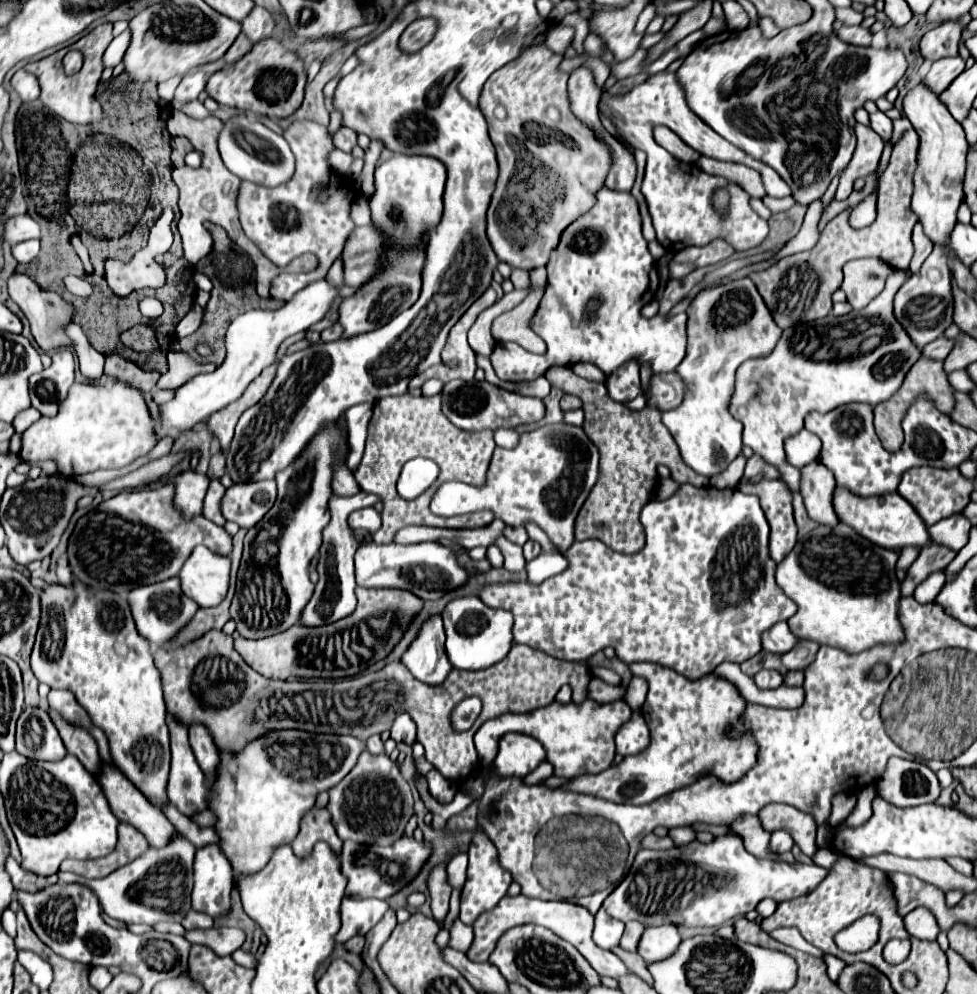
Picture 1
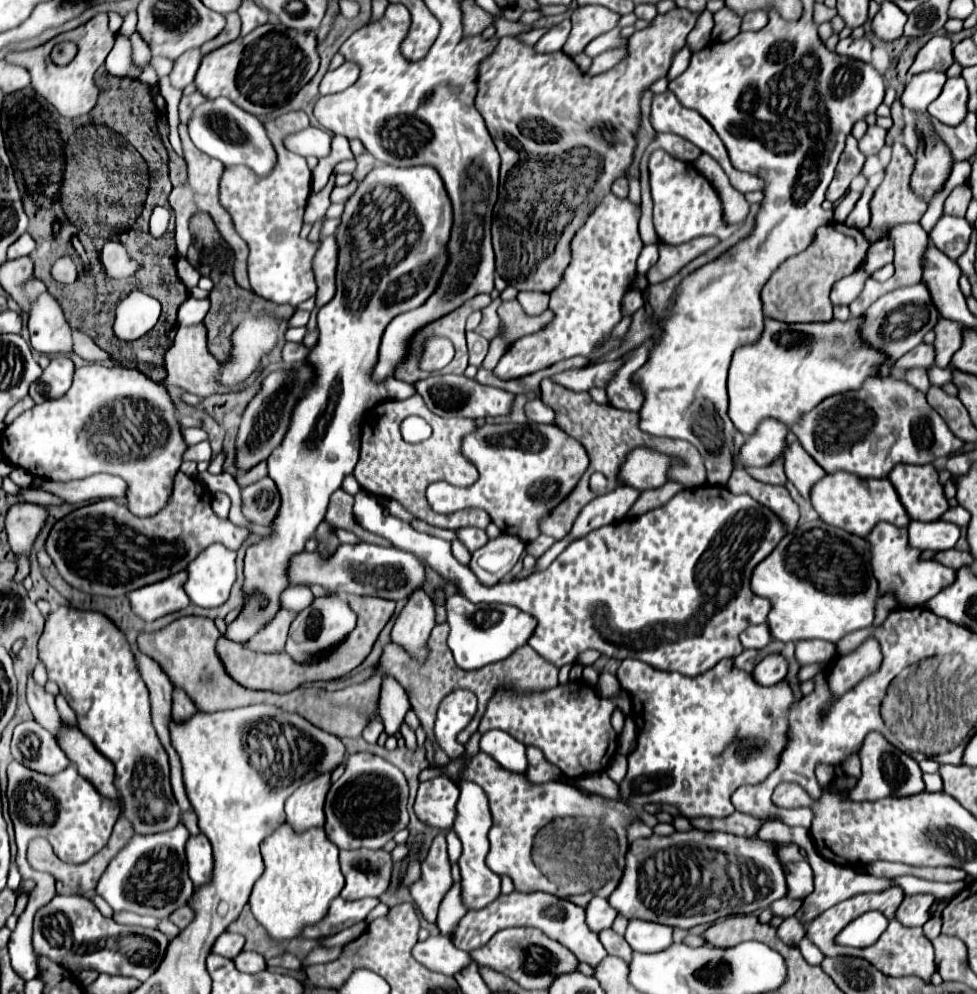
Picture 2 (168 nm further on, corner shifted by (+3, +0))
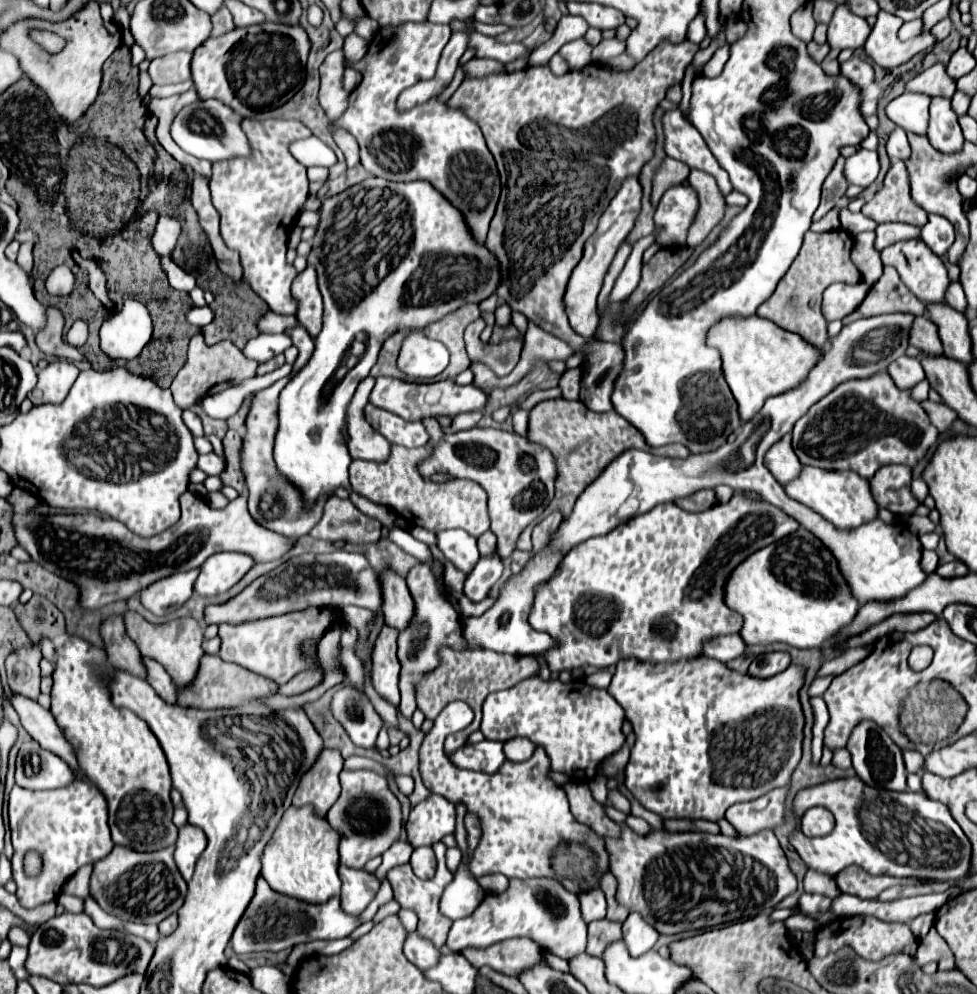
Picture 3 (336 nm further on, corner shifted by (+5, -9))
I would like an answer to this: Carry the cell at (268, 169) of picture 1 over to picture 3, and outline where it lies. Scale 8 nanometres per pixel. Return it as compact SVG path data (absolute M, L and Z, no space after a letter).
M196 100L194 104L184 106L176 114L170 134L184 152L202 160L218 162L218 160L228 160L232 156L248 156L250 146L246 134L240 128L240 120L242 116L236 114L230 106L222 104L220 100Z

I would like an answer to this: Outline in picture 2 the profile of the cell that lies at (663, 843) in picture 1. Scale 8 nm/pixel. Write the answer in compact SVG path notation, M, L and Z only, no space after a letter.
M638 821L638 825L630 825L628 829L628 841L634 843L636 839L646 839L646 837L652 837L652 829L646 827L644 823Z

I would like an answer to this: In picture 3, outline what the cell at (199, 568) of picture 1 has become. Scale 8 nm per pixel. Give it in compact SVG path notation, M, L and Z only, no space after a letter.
M240 552L214 554L200 568L200 576L194 590L202 596L214 596L230 590L250 568L254 566L252 556Z

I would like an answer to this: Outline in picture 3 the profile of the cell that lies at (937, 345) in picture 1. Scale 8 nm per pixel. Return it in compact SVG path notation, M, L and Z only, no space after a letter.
M900 356L896 358L890 366L888 366L888 374L894 380L894 384L900 390L910 390L914 388L918 382L924 380L924 370L920 366L918 358L910 358L910 356Z

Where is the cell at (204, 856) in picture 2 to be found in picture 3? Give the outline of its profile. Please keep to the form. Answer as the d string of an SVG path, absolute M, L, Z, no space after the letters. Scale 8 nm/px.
M184 824L180 828L180 836L176 842L174 860L176 860L176 866L186 882L192 878L194 866L196 866L200 854L204 852L204 848L206 848L204 830L200 830L198 826L192 826L192 824Z

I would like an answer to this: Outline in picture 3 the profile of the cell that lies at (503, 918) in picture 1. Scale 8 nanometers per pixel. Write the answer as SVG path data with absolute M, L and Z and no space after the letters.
M512 878L510 886L502 894L486 894L468 918L460 918L452 924L446 946L452 952L462 952L468 946L486 948L494 942L516 936L530 938L540 948L566 960L584 952L586 922L582 920L576 894L568 892L556 878Z

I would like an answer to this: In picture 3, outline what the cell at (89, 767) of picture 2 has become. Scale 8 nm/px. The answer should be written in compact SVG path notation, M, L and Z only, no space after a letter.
M12 694L8 698L8 702L12 704L12 708L18 712L22 726L26 728L26 732L42 746L52 750L56 756L66 758L66 762L72 766L72 770L76 774L80 774L76 758L72 754L72 748L68 746L68 742L64 740L62 730L56 726L56 720L52 718L52 714L48 710L44 710L38 702L20 696L20 694Z

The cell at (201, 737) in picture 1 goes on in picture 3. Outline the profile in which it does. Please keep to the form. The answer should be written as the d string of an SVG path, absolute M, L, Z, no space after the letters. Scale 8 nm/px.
M142 656L142 658L144 658L142 664L146 668L146 680L148 680L148 684L156 690L158 696L162 696L166 702L174 704L176 702L176 688L174 688L172 678L168 676L168 672L156 660L146 658L146 656Z

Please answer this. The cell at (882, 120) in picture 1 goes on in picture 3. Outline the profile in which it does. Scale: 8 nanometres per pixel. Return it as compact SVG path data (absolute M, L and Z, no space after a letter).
M858 148L856 154L846 158L844 178L848 180L848 184L856 184L856 186L866 188L866 186L870 186L876 180L878 170L880 170L878 154L872 152L872 150Z

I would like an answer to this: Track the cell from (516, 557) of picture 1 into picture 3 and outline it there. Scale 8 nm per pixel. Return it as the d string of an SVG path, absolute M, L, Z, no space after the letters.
M440 530L436 532L436 546L460 572L470 574L476 566L480 554L476 548L476 538L464 530Z

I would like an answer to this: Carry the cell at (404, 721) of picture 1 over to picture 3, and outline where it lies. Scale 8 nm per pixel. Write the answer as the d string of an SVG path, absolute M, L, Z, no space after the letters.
M382 626L372 652L372 682L380 696L390 700L394 706L400 702L398 674L400 664L396 658L396 636L398 630L392 626Z

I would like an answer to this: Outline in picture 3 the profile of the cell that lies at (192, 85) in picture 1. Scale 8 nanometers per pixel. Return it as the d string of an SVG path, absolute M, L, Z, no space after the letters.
M174 52L162 58L154 58L148 66L148 74L154 84L176 84L190 78L190 52Z

